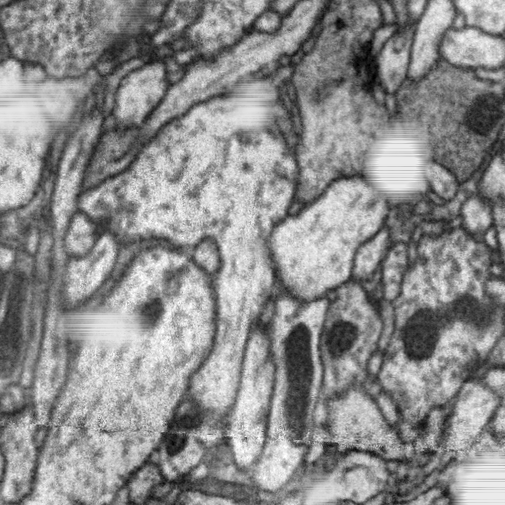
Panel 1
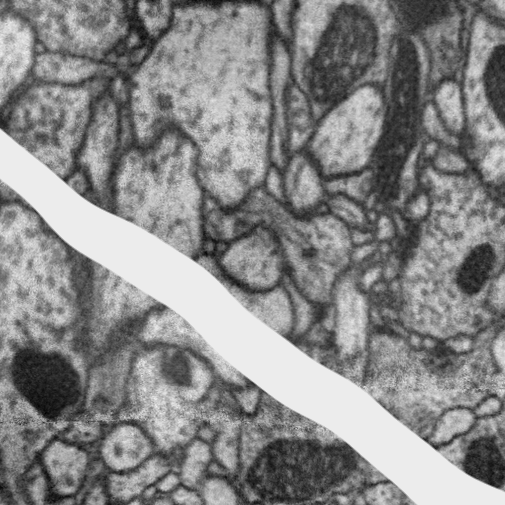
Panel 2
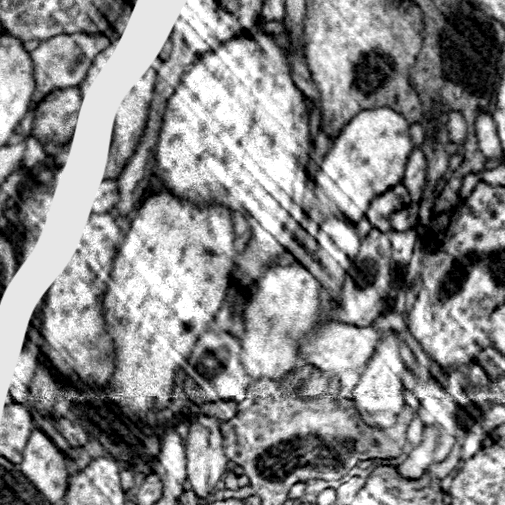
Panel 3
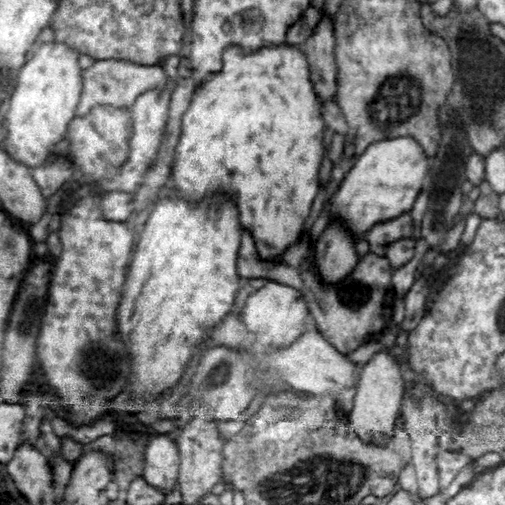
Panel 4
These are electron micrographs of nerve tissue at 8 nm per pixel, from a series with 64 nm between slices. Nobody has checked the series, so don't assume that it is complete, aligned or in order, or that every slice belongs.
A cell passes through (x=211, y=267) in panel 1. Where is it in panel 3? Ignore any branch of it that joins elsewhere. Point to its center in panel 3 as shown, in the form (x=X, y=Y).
(x=242, y=225)

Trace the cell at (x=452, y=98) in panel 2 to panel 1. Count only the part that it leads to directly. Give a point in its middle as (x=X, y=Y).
(x=477, y=215)

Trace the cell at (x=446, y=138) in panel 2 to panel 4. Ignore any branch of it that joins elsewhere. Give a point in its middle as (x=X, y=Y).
(x=475, y=169)

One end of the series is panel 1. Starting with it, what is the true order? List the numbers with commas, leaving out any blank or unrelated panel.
1, 3, 4, 2

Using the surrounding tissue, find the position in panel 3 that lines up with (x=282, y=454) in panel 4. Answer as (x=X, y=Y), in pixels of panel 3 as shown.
(x=282, y=425)

